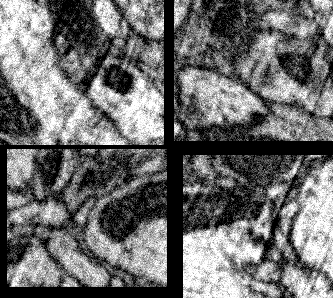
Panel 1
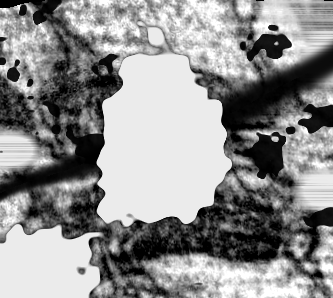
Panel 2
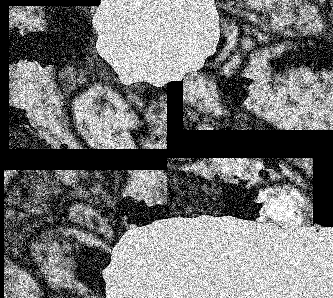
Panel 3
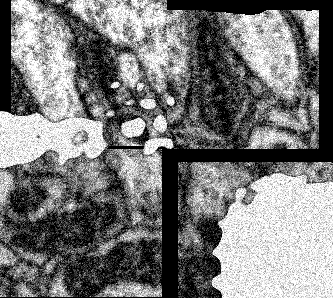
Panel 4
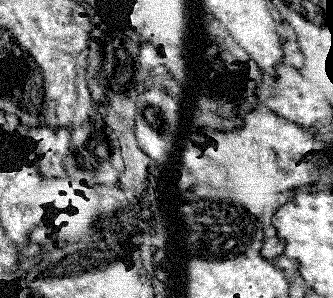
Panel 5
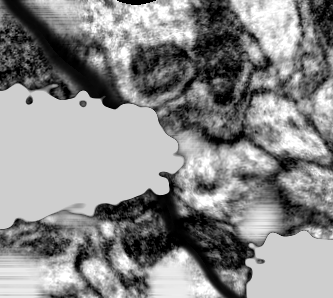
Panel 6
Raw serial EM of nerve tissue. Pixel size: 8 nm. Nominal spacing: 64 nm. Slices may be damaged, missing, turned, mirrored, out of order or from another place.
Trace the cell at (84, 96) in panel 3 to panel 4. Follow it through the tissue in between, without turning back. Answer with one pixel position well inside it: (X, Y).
(133, 153)

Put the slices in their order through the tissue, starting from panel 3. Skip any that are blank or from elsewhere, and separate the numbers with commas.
3, 1, 4, 6, 5, 2

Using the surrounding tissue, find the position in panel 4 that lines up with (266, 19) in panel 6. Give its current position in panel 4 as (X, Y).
(267, 66)

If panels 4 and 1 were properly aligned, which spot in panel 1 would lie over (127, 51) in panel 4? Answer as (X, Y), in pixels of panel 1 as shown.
(105, 4)

